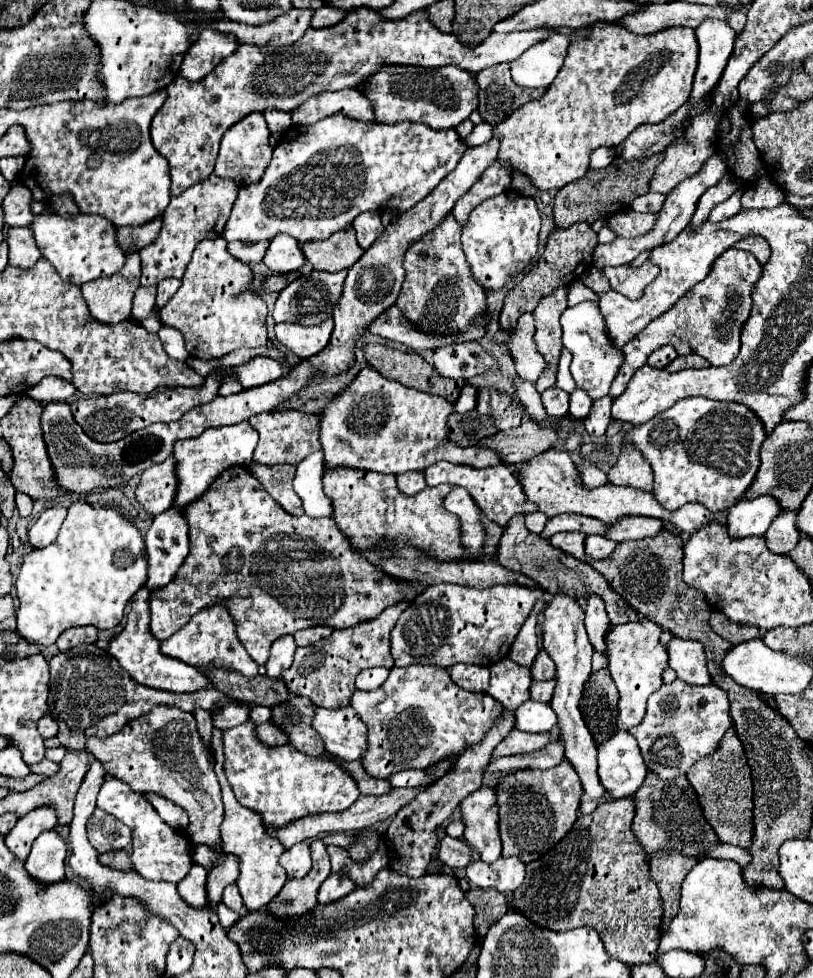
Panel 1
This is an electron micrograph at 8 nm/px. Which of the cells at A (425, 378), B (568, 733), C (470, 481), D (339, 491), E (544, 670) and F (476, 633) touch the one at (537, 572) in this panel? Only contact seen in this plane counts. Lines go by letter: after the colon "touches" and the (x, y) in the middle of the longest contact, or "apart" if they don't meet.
A: apart
B: touches (565, 593)
C: touches (512, 517)
D: touches (499, 541)
E: apart
F: touches (542, 588)

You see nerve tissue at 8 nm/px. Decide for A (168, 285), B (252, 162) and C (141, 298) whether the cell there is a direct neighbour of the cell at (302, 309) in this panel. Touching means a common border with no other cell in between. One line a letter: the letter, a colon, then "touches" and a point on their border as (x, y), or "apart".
A: apart
B: apart
C: apart

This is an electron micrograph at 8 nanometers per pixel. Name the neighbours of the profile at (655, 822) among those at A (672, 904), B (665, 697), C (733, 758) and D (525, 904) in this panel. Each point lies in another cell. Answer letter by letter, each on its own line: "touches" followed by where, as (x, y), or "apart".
A: touches (673, 853)
B: touches (665, 781)
C: touches (702, 809)
D: touches (634, 833)

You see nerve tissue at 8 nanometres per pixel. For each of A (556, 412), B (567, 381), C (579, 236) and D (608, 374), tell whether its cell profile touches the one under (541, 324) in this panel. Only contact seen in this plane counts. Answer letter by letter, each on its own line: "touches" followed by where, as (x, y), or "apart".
A: touches (547, 388)
B: touches (557, 366)
C: touches (548, 294)
D: touches (561, 326)

